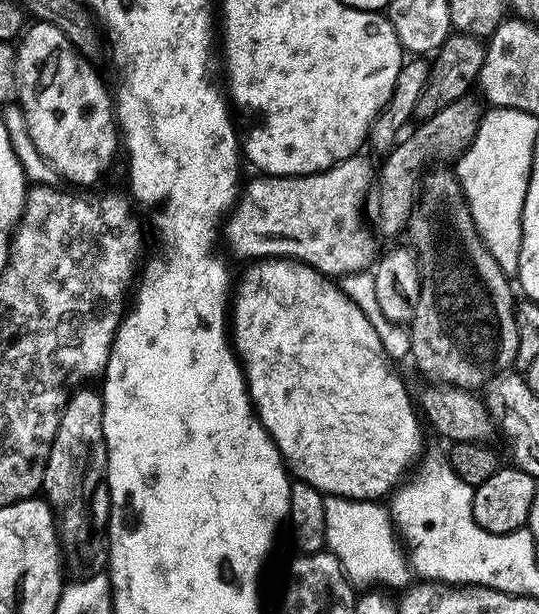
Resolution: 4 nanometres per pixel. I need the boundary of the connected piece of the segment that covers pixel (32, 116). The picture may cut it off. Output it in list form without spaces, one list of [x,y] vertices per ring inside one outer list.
[[[43,21],[33,22],[33,27],[19,36],[16,47],[18,102],[30,129],[30,138],[38,145],[38,153],[55,170],[61,180],[69,179],[80,189],[88,189],[104,175],[104,170],[112,163],[118,147],[118,124],[114,118],[114,99],[104,88],[102,80],[96,76],[91,62],[77,51],[76,46],[66,37],[61,27]]]

